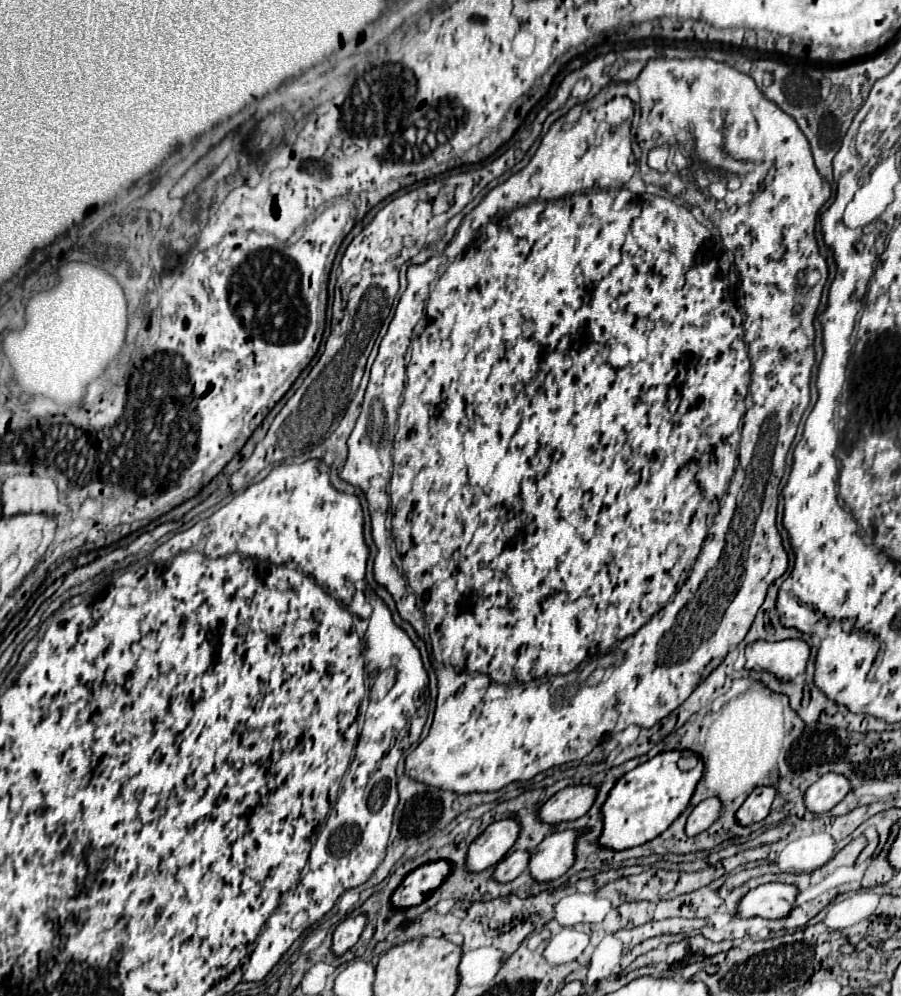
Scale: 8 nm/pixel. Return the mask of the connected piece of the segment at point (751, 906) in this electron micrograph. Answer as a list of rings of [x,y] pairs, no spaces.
[[[766,883],[746,893],[738,905],[740,917],[764,917],[764,919],[784,919],[790,915],[798,897],[796,885]]]

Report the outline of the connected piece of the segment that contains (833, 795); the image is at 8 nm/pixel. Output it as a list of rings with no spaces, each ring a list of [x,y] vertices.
[[[826,773],[806,789],[804,805],[812,813],[828,813],[836,803],[844,799],[848,791],[850,791],[850,783],[846,783],[842,775]]]

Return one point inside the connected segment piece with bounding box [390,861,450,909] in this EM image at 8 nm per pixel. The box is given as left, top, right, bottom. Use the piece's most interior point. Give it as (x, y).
(421, 882)

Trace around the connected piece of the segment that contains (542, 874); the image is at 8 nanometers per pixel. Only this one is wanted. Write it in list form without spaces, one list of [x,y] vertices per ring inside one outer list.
[[[572,829],[556,831],[530,851],[528,873],[534,881],[548,883],[564,875],[574,863],[574,841],[578,833]]]

